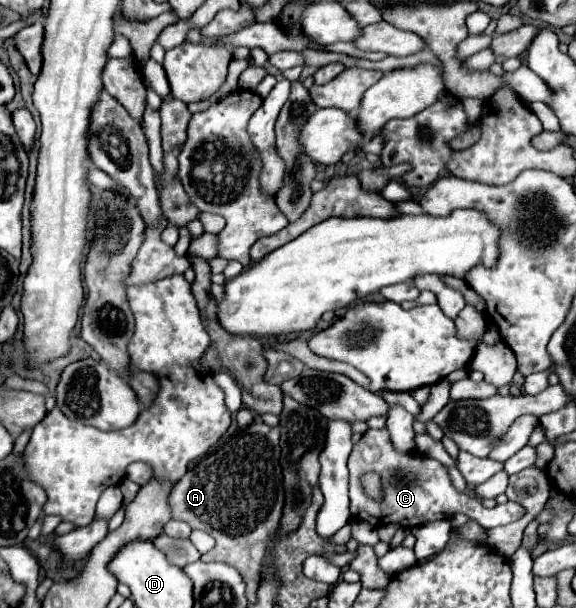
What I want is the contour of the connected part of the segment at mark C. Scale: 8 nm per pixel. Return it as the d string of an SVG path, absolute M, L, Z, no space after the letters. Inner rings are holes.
M386 427L368 429L362 435L358 445L354 445L352 449L352 455L348 459L348 469L350 469L350 513L352 517L358 517L360 521L370 523L372 527L380 527L388 523L400 523L402 527L418 527L422 523L450 519L456 513L464 513L470 519L474 519L478 525L482 525L484 529L490 529L490 527L518 521L526 513L520 503L506 501L504 505L496 505L488 509L480 501L474 501L470 495L458 491L452 485L448 469L440 461L428 455L420 455L418 451L402 453L394 449ZM370 471L382 477L382 499L380 501L368 497L362 489L360 477Z

